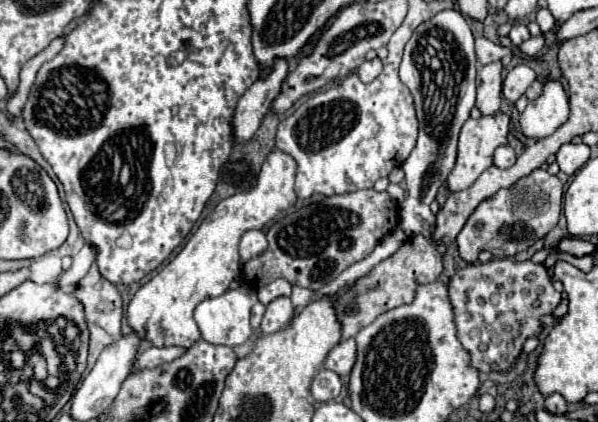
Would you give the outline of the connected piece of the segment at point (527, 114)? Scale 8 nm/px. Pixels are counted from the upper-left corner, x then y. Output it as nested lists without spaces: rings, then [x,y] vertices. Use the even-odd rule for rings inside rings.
[[[546,82],[544,92],[534,102],[528,102],[520,114],[520,128],[526,138],[546,138],[568,120],[568,96],[560,82]]]

